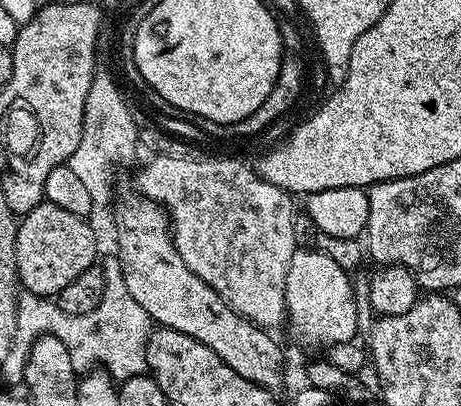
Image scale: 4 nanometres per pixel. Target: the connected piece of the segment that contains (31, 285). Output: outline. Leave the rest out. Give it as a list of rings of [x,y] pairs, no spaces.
[[[49,203],[37,205],[19,220],[17,242],[17,270],[19,283],[26,291],[44,298],[55,298],[77,274],[96,263],[93,230],[88,221],[77,214],[69,214],[69,210],[61,210],[61,206]]]

